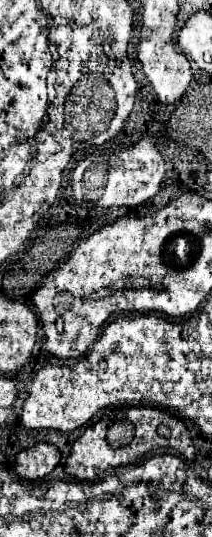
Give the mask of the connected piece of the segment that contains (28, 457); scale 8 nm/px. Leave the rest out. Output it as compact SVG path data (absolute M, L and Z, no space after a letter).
M38 443L30 449L24 449L16 457L16 473L24 479L40 479L54 471L54 467L60 463L60 451L56 445L50 443Z

